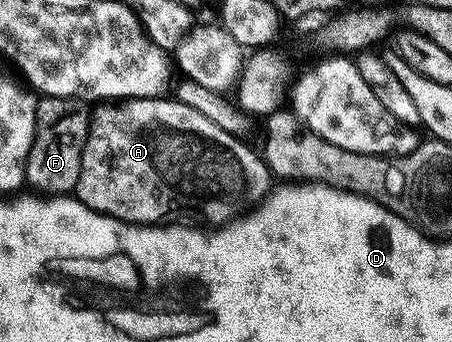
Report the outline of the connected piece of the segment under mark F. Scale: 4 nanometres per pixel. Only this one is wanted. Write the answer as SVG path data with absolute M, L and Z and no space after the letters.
M44 96L37 101L36 131L28 160L24 163L24 176L29 187L50 196L68 196L75 191L82 168L82 148L86 144L89 117L89 107L79 98Z

